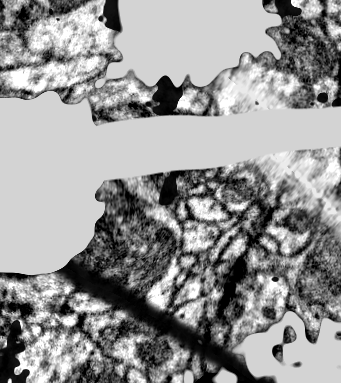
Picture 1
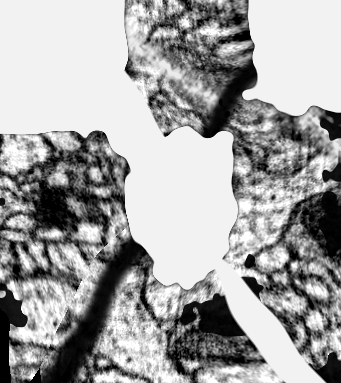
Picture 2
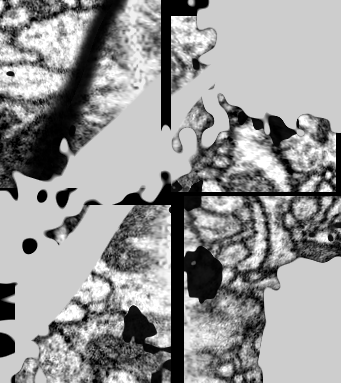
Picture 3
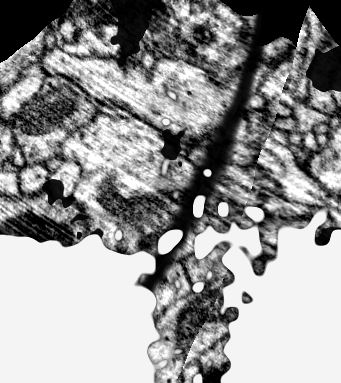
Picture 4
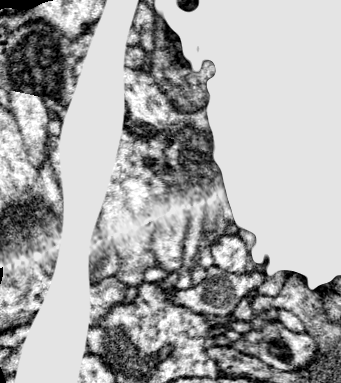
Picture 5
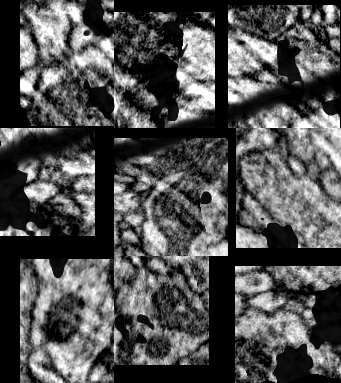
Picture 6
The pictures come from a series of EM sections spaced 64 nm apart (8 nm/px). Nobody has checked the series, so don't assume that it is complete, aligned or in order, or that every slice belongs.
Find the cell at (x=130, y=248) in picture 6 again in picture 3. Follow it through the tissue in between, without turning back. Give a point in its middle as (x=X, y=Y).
(x=232, y=254)

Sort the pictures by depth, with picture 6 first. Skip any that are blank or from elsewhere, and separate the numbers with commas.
6, 1, 5, 3, 4, 2

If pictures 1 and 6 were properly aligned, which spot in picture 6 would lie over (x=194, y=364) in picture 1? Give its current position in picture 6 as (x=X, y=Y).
(x=129, y=357)

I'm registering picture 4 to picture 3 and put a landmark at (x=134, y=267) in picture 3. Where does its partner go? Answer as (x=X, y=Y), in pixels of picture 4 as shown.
(x=115, y=168)

